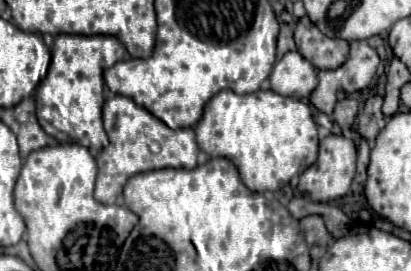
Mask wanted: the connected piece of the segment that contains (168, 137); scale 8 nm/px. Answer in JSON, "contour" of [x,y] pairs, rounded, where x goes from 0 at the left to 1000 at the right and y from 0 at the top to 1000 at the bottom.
{"contour":[[[273,354],[258,369],[253,480],[263,494],[265,535],[234,576],[238,642],[229,701],[229,731],[248,753],[277,753],[297,716],[307,664],[326,642],[380,620],[477,620],[482,531],[472,480],[448,480],[448,502],[433,480],[414,480],[394,443],[370,428],[355,399],[341,399],[311,354]]]}

